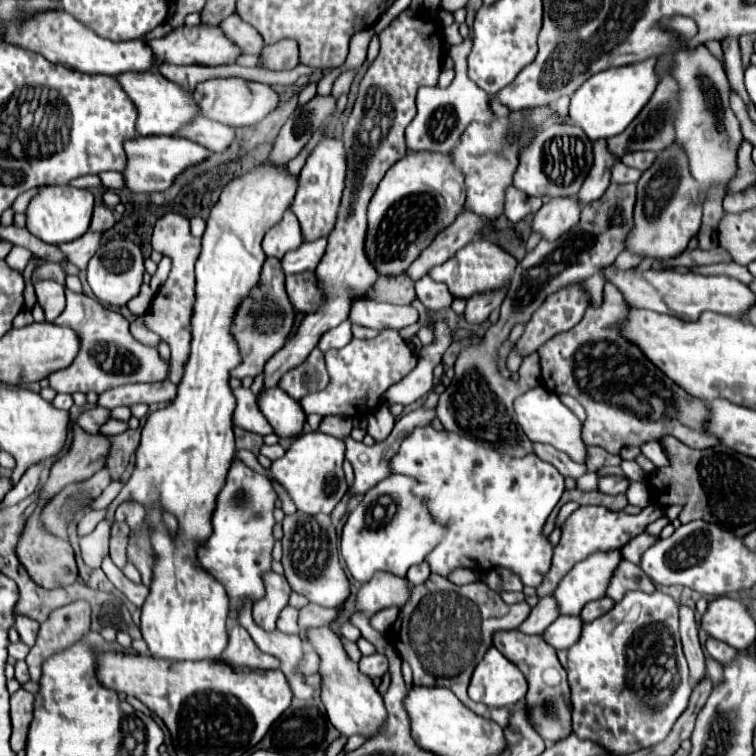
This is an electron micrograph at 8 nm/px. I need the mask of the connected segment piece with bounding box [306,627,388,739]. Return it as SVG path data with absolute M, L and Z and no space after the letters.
M318 627L318 629L308 629L308 641L314 647L314 651L320 655L320 675L322 675L322 703L328 711L330 723L340 731L344 737L360 735L364 739L372 739L382 731L386 725L388 713L382 701L382 695L378 689L372 685L372 679L360 673L358 663L350 661L340 635L334 633L330 627Z

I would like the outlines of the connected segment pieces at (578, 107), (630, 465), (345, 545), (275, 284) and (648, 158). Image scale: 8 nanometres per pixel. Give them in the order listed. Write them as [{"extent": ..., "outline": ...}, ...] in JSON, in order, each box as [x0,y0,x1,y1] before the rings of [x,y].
[{"extent":[570,57,658,141],"outline":[[[650,57],[642,63],[632,63],[626,67],[614,67],[610,71],[602,71],[590,77],[570,101],[570,119],[584,129],[590,141],[608,139],[622,133],[628,123],[638,115],[638,111],[648,103],[650,95],[658,85],[658,77],[654,73],[656,59]]]},{"extent":[620,461,646,481],"outline":[[[622,461],[620,463],[620,469],[624,471],[624,475],[628,477],[628,479],[632,479],[632,481],[646,481],[646,473],[638,467],[638,463],[636,461]]]},{"extent":[340,475,444,583],"outline":[[[390,475],[370,489],[362,503],[348,515],[342,529],[340,553],[358,583],[370,581],[378,571],[406,577],[406,571],[422,563],[444,537],[444,527],[434,523],[422,499],[414,495],[416,487],[418,483],[406,475]]]},{"extent":[232,257,294,379],"outline":[[[268,257],[264,261],[262,267],[262,281],[260,285],[248,295],[246,303],[242,305],[242,309],[238,311],[240,315],[236,317],[234,323],[234,337],[240,339],[240,351],[242,351],[242,363],[240,367],[234,369],[232,377],[236,379],[244,379],[244,377],[256,377],[258,373],[262,373],[266,361],[282,349],[282,345],[286,343],[286,337],[292,331],[292,321],[294,321],[294,309],[288,301],[286,289],[284,289],[284,273],[280,267],[280,261],[274,257]]]},{"extent":[622,151,656,171],"outline":[[[636,151],[636,153],[628,153],[622,157],[622,163],[626,163],[628,167],[634,167],[638,171],[646,171],[656,159],[654,151]]]}]

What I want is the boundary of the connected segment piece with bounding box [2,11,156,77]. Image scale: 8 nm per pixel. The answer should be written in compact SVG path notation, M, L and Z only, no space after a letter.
M46 11L46 15L36 15L34 19L28 19L20 25L6 25L2 31L4 41L26 47L34 53L40 53L50 63L62 63L70 69L78 69L82 73L102 73L102 75L122 75L126 71L152 71L156 69L154 53L150 45L142 39L132 41L120 41L114 43L110 39L104 39L96 35L92 29L84 27L80 21L76 21L66 11Z

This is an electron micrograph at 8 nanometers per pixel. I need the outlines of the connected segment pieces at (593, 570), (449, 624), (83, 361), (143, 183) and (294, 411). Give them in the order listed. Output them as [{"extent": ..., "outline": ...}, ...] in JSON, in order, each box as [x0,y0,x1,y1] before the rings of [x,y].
[{"extent":[552,551,620,615],"outline":[[[598,551],[576,563],[552,593],[560,615],[578,615],[586,603],[602,599],[620,559],[620,551]]]},{"extent":[386,575,530,715],"outline":[[[430,575],[430,579],[424,585],[410,587],[410,599],[400,607],[400,615],[398,615],[396,623],[392,625],[392,629],[386,633],[386,639],[398,651],[398,655],[410,663],[410,667],[414,671],[416,687],[448,687],[468,709],[484,715],[488,709],[482,703],[470,701],[470,697],[466,693],[470,675],[476,669],[476,665],[482,661],[486,649],[492,647],[492,635],[496,631],[516,629],[528,617],[528,613],[530,613],[530,607],[526,601],[516,603],[516,605],[506,605],[500,599],[500,595],[490,591],[482,581],[462,585],[462,587],[458,587],[458,593],[456,593],[456,585],[452,581],[448,581],[440,575]]]},{"extent":[48,289,168,393],"outline":[[[66,289],[66,309],[56,319],[56,323],[74,329],[84,343],[70,367],[54,371],[48,377],[50,387],[56,393],[102,393],[124,383],[156,383],[168,377],[168,363],[160,359],[158,351],[138,343],[128,329],[128,321],[120,313],[104,309],[96,299],[84,293],[74,293]]]},{"extent":[124,137,212,193],"outline":[[[136,137],[132,141],[124,143],[126,155],[128,155],[128,165],[124,169],[124,179],[126,187],[134,193],[156,193],[156,191],[166,191],[172,187],[172,183],[178,179],[180,173],[184,173],[188,167],[200,165],[206,161],[212,153],[184,137]]]},{"extent":[258,387,306,437],"outline":[[[280,387],[262,391],[258,395],[258,407],[278,437],[296,437],[302,431],[302,425],[306,421],[302,407],[298,401],[286,397]]]}]

